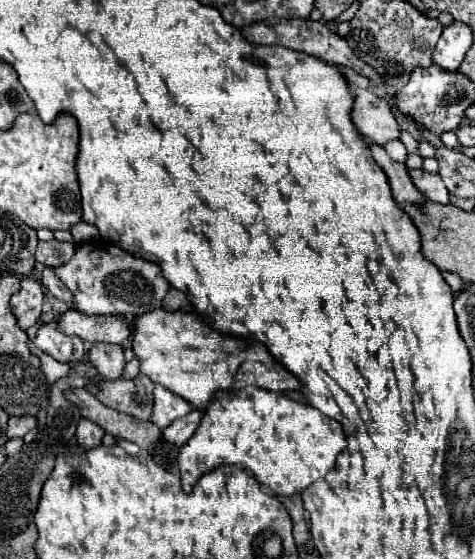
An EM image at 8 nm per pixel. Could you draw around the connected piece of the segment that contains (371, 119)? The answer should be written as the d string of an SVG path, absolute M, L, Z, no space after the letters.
M354 90L352 122L362 136L376 144L386 144L388 140L400 136L392 106L384 98L378 98L372 90Z

